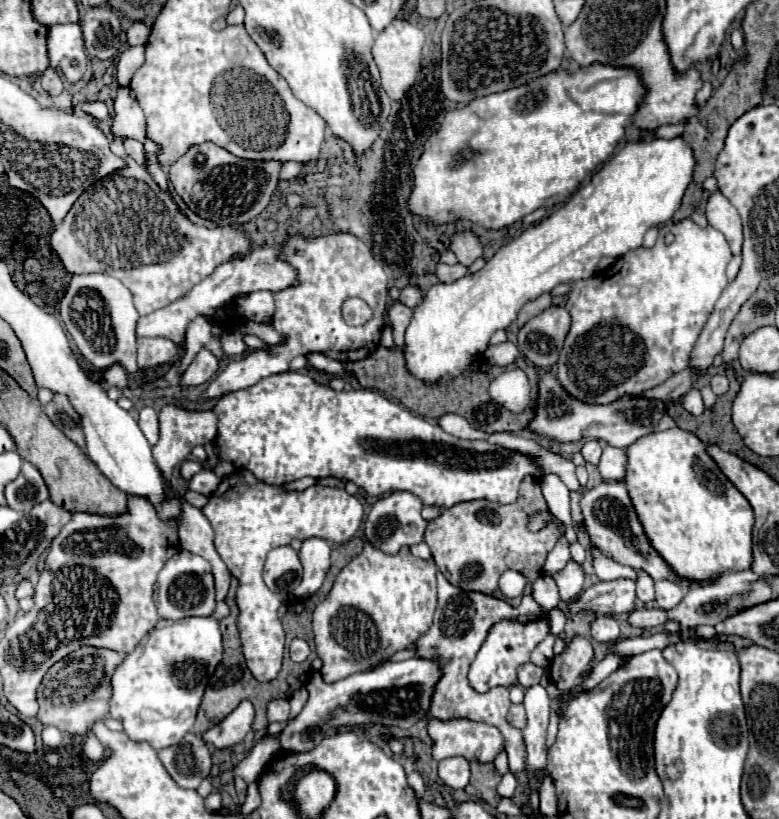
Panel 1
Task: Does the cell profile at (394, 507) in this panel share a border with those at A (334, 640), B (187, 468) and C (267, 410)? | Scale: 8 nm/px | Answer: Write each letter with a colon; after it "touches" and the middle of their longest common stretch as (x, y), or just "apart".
A: touches (383, 551)
B: apart
C: touches (402, 490)

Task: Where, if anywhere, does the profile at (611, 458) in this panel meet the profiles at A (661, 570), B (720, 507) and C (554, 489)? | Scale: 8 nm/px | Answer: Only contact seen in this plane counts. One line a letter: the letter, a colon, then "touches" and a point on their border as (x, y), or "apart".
A: touches (611, 481)
B: touches (625, 464)
C: apart

